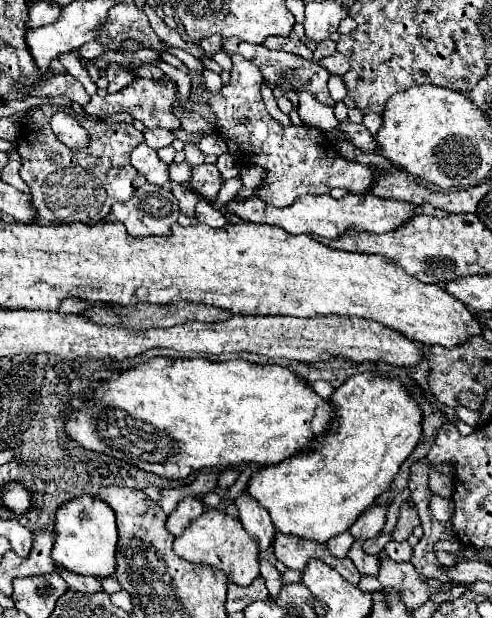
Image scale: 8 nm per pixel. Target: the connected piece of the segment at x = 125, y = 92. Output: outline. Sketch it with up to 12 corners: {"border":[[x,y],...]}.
{"border":[[137,76],[83,106],[101,118],[129,112],[147,128],[177,130],[175,80]]}

